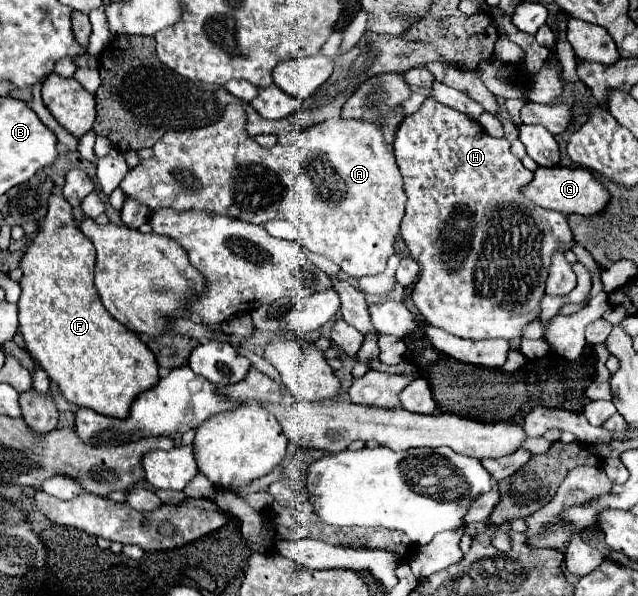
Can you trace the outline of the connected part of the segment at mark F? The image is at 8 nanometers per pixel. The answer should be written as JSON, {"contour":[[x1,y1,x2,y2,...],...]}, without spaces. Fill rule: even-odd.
{"contour":[[61,195,49,197,49,211,45,219,39,221,37,235,27,247,19,267,23,277,21,297,19,297,19,333,23,335,31,357,47,371,49,379,53,379,65,399,79,407,89,407,97,413,109,417,127,417,133,399,159,381,159,367,149,353,149,347,125,325,115,321,109,311,103,307,101,297,93,283,95,273,95,249,93,243,83,235,77,227,71,205]]}

